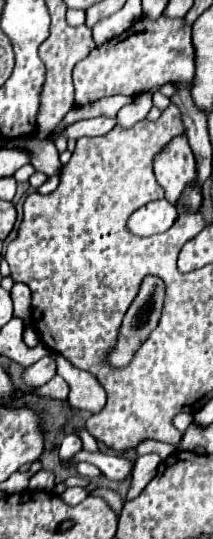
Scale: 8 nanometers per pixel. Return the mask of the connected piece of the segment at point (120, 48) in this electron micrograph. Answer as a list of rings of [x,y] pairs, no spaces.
[[[159,17],[157,21],[137,21],[135,27],[125,31],[121,37],[115,37],[99,47],[95,47],[87,59],[79,61],[73,69],[73,85],[75,85],[75,103],[87,105],[103,97],[111,95],[127,95],[135,97],[139,93],[145,93],[153,89],[155,85],[165,85],[173,81],[191,83],[195,77],[195,49],[191,43],[191,27],[183,23],[183,19],[167,19]]]

